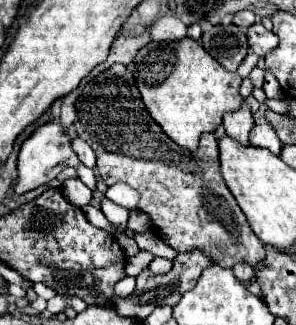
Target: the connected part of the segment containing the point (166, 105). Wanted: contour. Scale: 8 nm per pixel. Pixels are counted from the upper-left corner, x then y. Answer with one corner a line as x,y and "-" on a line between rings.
188,36
174,40
172,46
168,42
148,42
138,50
134,62
134,78
148,112
178,146
188,150
198,148
200,134
214,132
222,124
224,112
234,112
244,102
238,94
242,78
224,70
198,40

